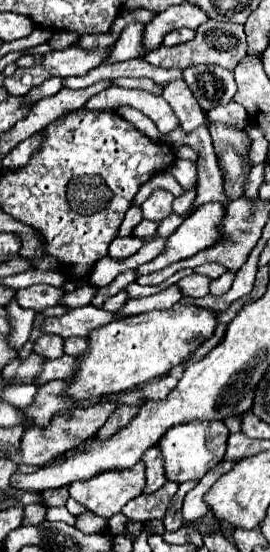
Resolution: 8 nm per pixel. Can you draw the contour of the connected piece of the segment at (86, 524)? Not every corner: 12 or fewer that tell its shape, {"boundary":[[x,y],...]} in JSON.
{"boundary":[[89,512],[75,516],[84,534],[107,532],[107,520]]}

